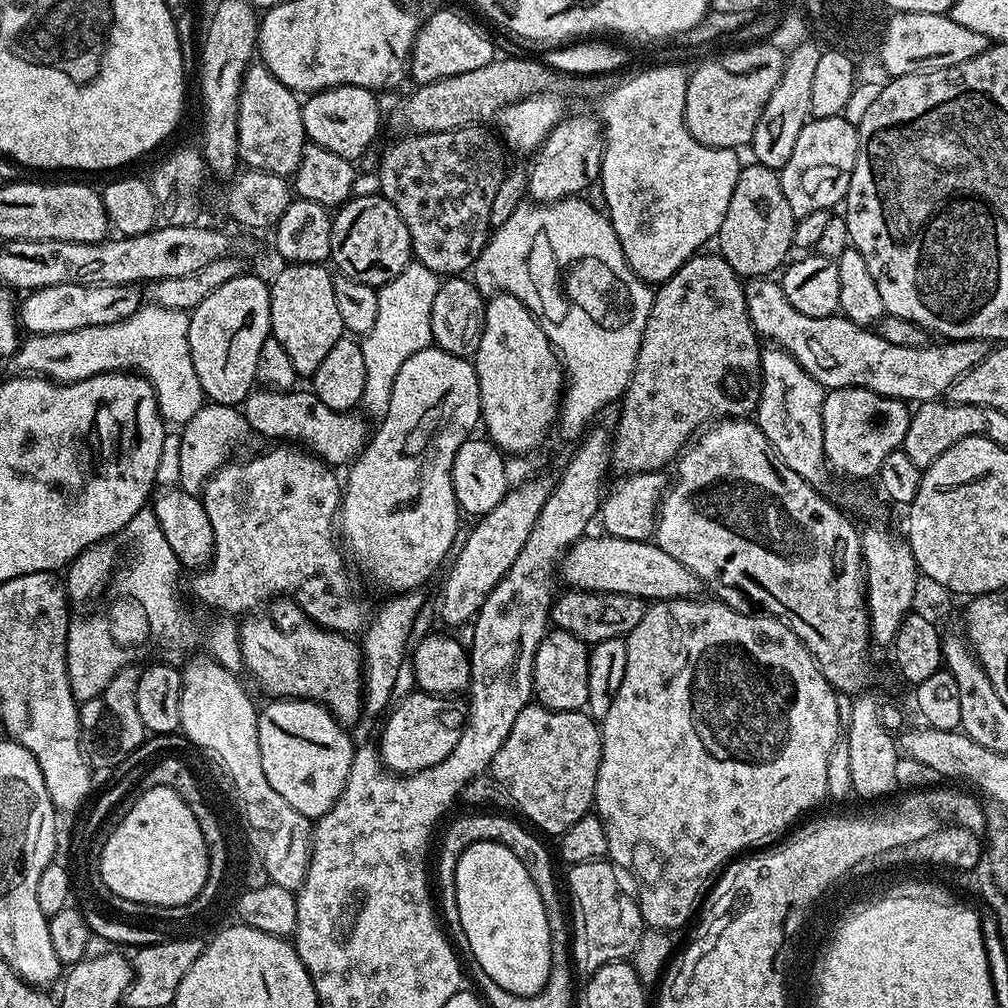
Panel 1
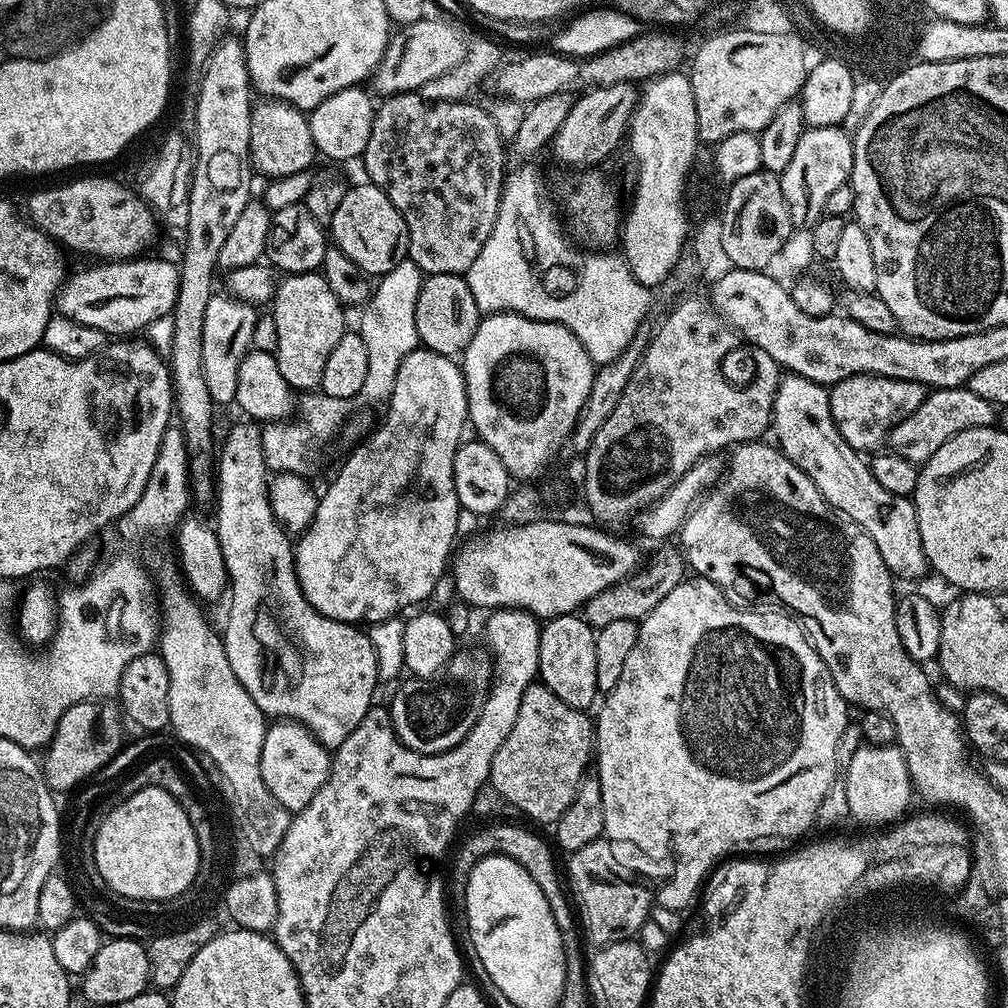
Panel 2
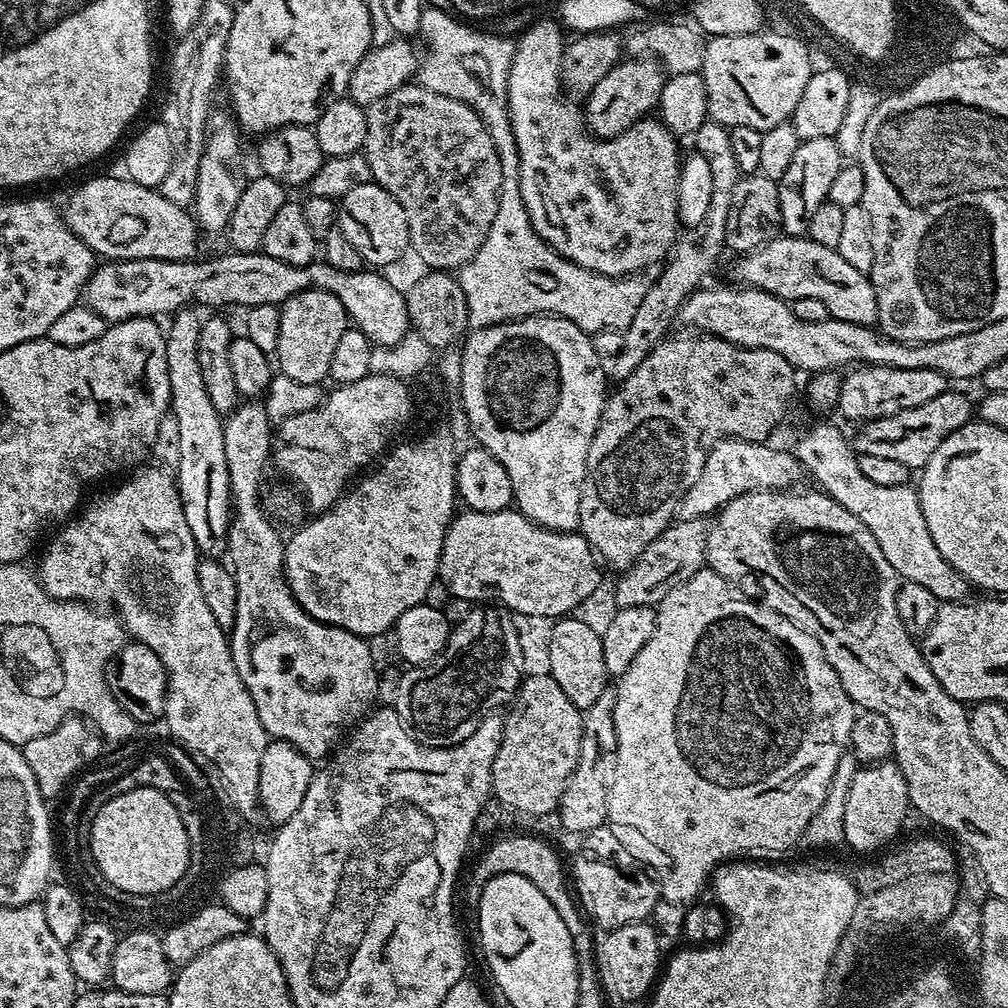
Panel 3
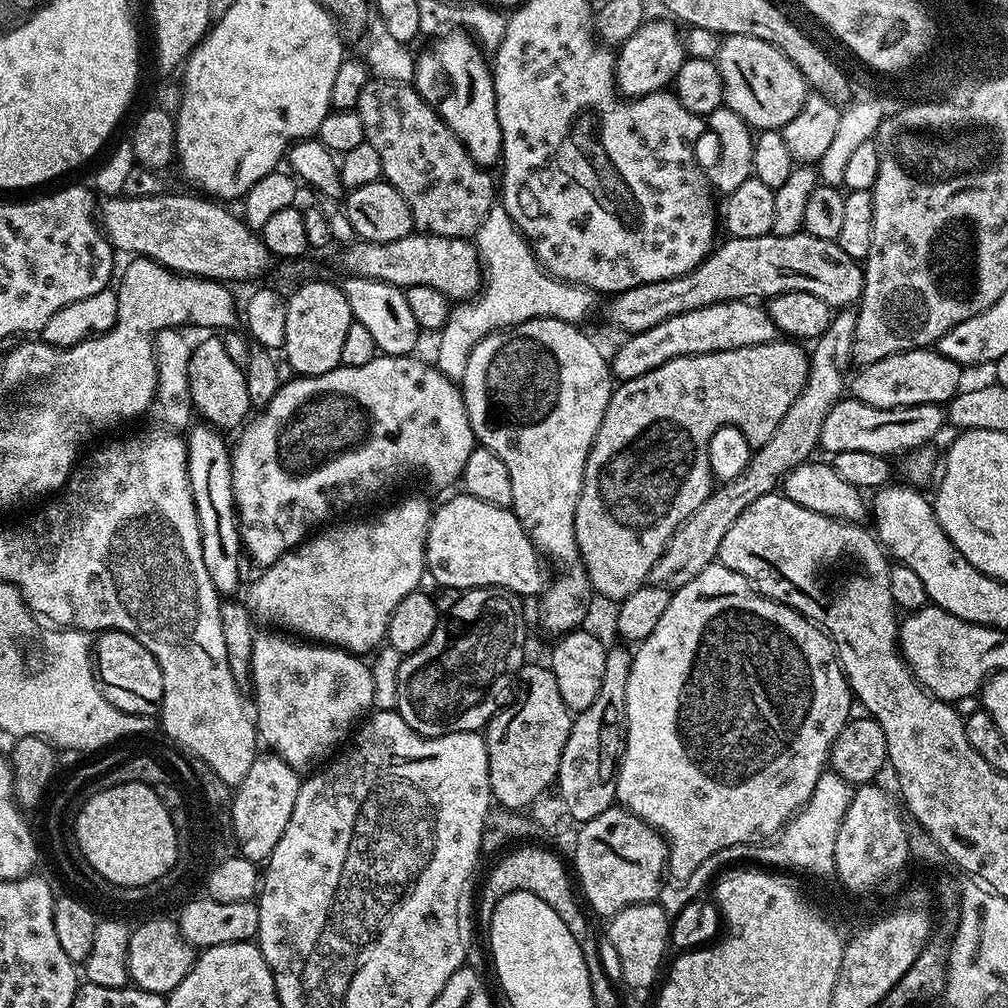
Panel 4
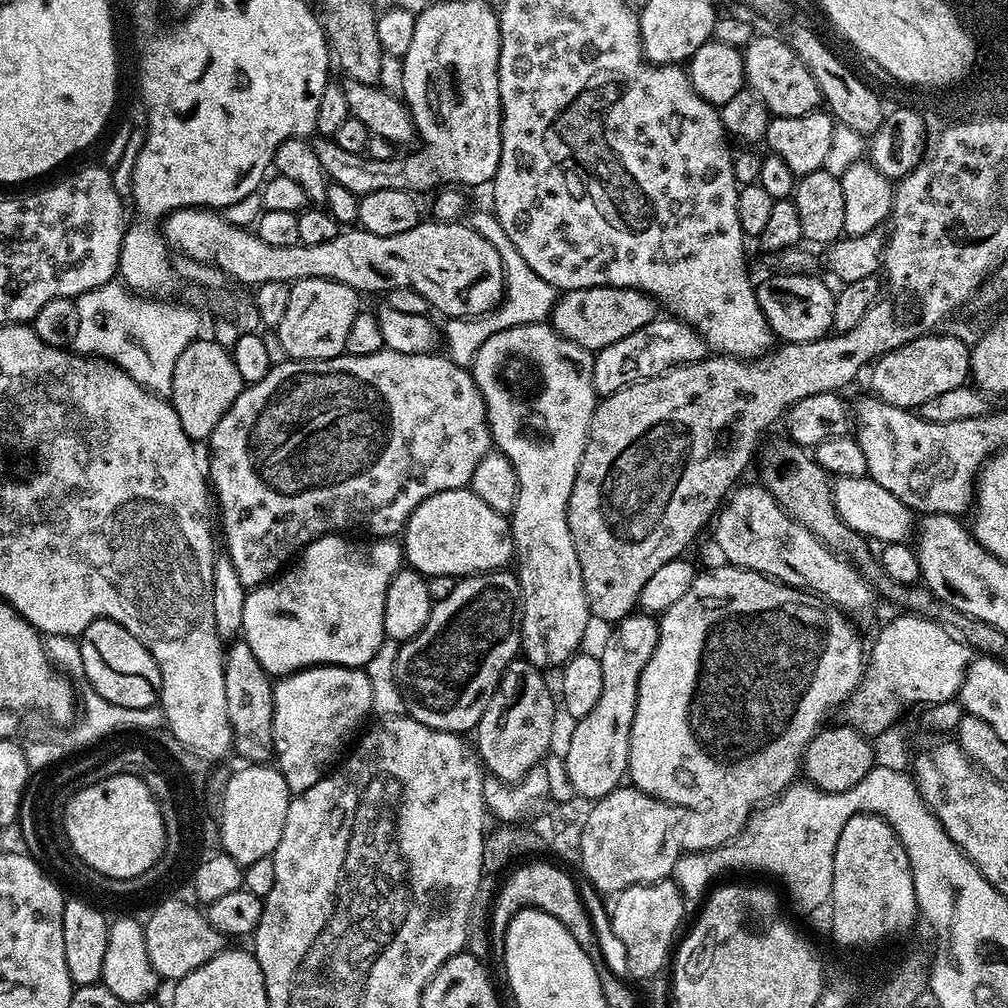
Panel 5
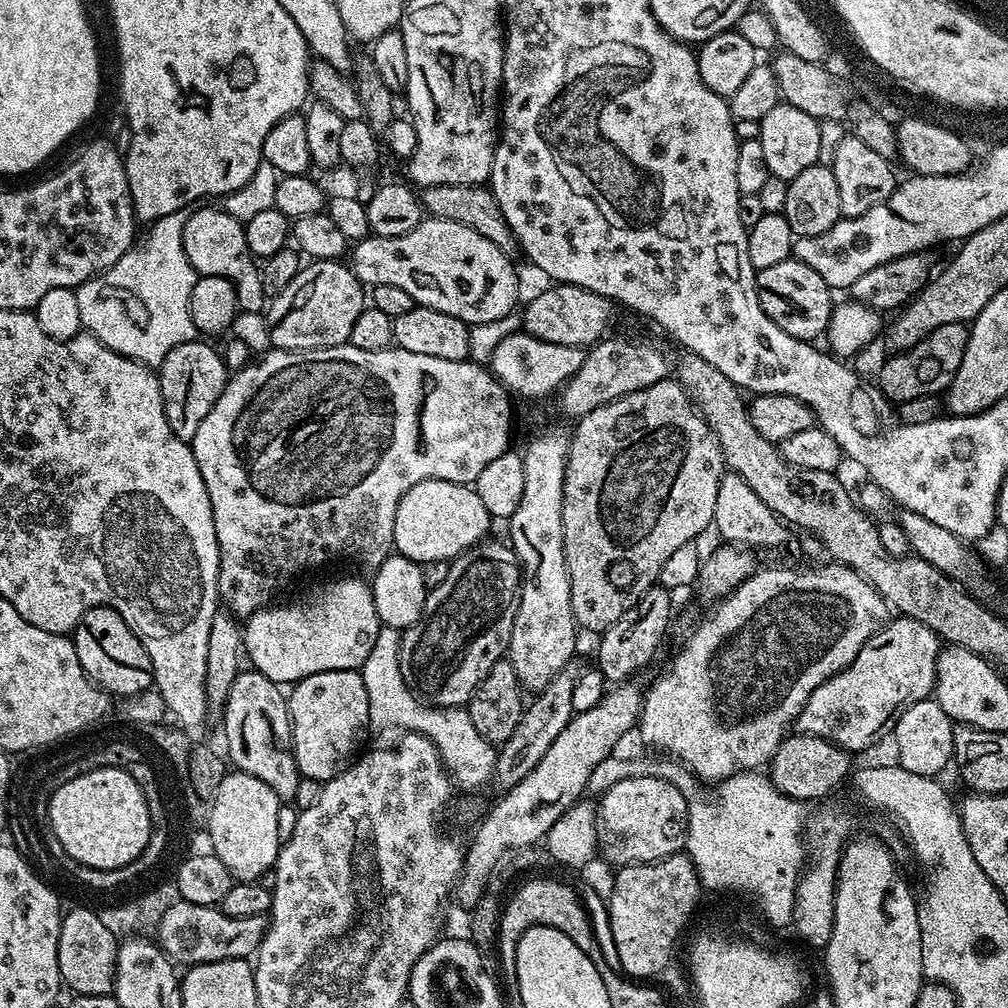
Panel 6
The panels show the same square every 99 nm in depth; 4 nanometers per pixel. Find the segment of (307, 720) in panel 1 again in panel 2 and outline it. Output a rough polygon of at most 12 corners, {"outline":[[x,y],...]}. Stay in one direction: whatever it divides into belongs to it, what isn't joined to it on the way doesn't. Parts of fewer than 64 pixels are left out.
{"outline":[[294,720],[267,725],[262,782],[289,814],[310,806],[329,749]]}

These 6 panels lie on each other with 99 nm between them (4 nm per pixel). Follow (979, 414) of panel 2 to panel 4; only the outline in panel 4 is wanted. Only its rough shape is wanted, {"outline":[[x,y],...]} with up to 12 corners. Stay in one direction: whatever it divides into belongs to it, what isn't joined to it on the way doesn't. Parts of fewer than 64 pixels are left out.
{"outline":[[848,394],[819,447],[895,458],[946,428],[941,405],[870,406]]}

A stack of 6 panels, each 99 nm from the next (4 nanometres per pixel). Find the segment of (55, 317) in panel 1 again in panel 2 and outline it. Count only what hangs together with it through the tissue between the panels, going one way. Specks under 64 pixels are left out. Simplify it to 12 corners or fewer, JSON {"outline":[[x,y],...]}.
{"outline":[[168,260],[96,262],[67,277],[55,311],[108,338],[176,307]]}

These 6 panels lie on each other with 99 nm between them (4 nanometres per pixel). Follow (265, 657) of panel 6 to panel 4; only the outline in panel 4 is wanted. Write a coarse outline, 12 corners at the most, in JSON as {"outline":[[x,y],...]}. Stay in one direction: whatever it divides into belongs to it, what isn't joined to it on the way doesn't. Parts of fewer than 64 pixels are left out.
{"outline":[[433,505],[309,535],[249,586],[257,621],[371,653],[425,579]]}

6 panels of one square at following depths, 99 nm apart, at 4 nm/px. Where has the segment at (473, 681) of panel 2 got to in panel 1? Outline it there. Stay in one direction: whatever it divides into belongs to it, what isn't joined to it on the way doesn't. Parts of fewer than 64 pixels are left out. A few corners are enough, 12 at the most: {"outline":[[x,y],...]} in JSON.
{"outline":[[412,690],[387,713],[385,768],[426,770],[462,738],[465,705]]}

